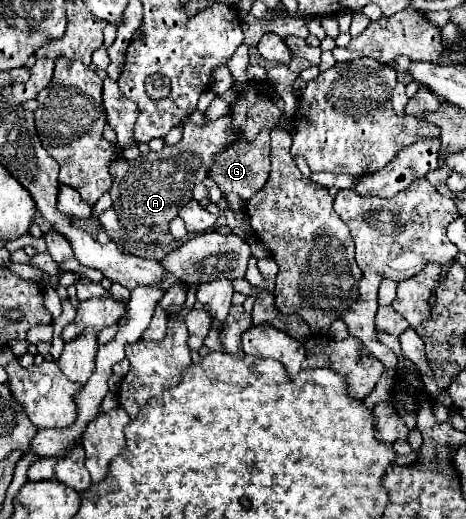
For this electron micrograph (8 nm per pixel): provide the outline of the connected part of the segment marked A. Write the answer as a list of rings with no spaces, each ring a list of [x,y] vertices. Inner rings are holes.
[[[261,98],[259,102],[253,104],[253,110],[249,110],[239,130],[233,126],[231,116],[233,114],[227,112],[205,126],[185,122],[183,136],[175,146],[163,146],[161,152],[151,150],[149,154],[141,154],[137,160],[129,162],[125,158],[119,158],[109,166],[109,172],[113,174],[115,180],[113,200],[119,206],[117,198],[121,196],[121,226],[125,230],[135,230],[139,226],[169,224],[177,216],[179,208],[193,198],[193,188],[209,176],[213,158],[219,154],[219,150],[225,150],[235,140],[253,140],[265,128],[273,130],[281,120],[283,112],[275,106],[273,100]]]

